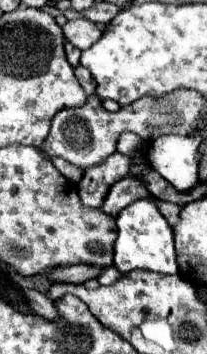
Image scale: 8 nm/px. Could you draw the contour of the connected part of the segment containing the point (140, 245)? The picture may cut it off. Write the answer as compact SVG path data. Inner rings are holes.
M143 198L123 208L117 216L117 230L119 238L115 242L115 266L119 272L127 274L133 270L151 270L161 274L179 274L173 230L159 212L157 200Z

